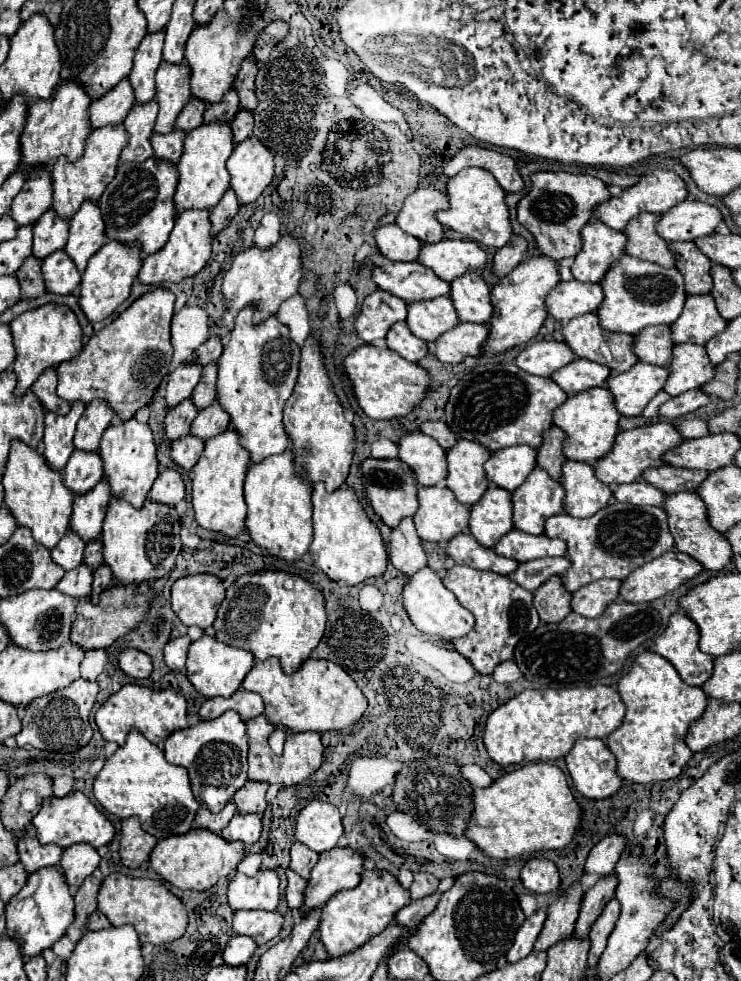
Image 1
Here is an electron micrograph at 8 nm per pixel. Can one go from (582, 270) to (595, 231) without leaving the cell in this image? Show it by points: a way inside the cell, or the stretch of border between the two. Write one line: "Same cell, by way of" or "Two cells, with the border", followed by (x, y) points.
Same cell, by way of (588, 250)

